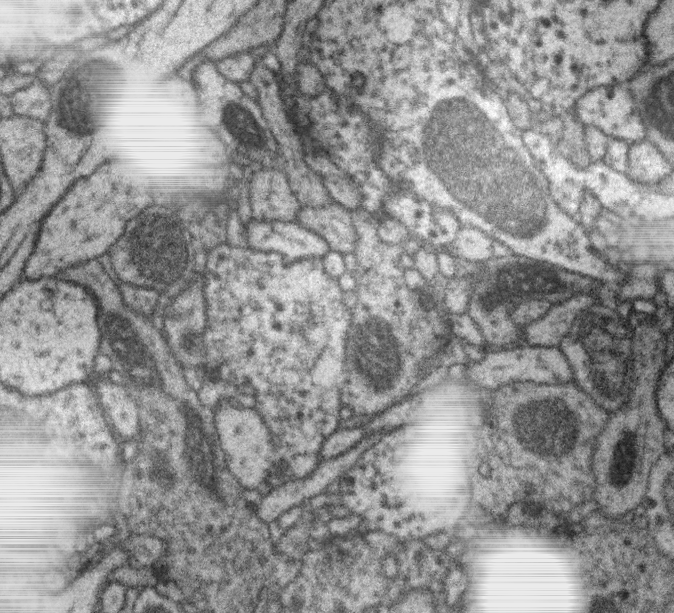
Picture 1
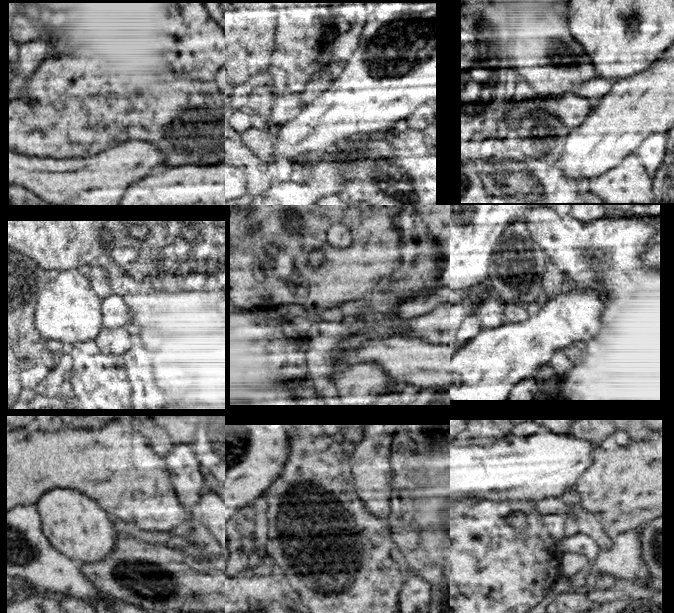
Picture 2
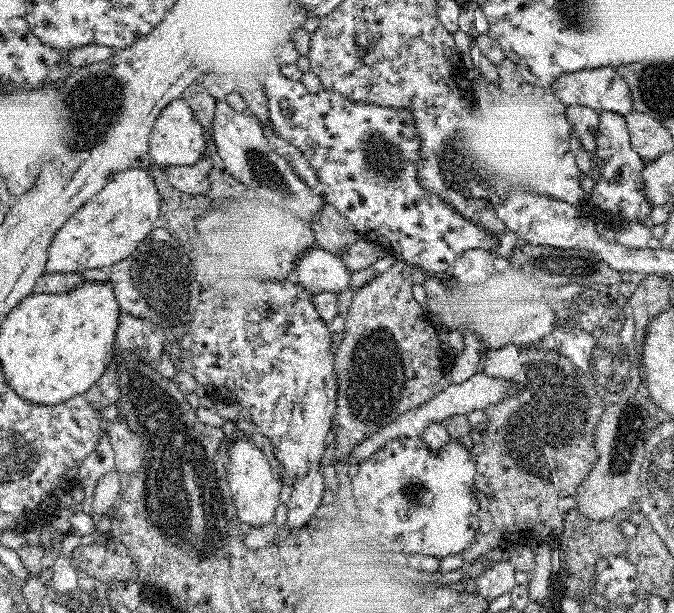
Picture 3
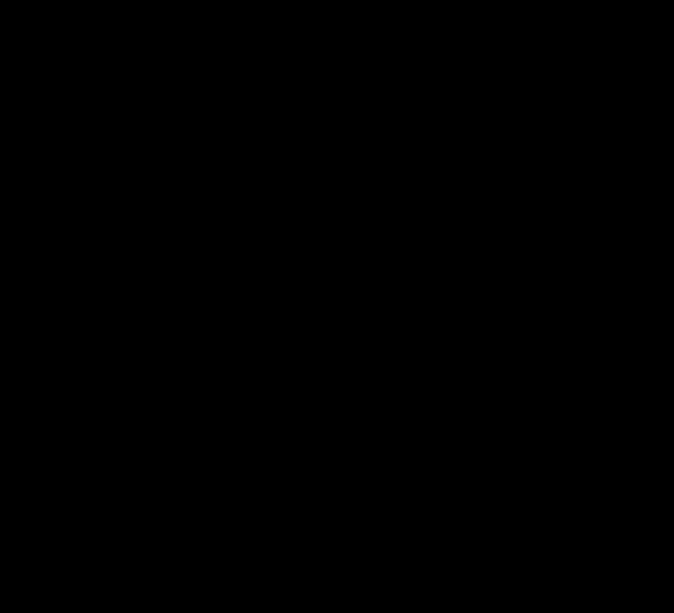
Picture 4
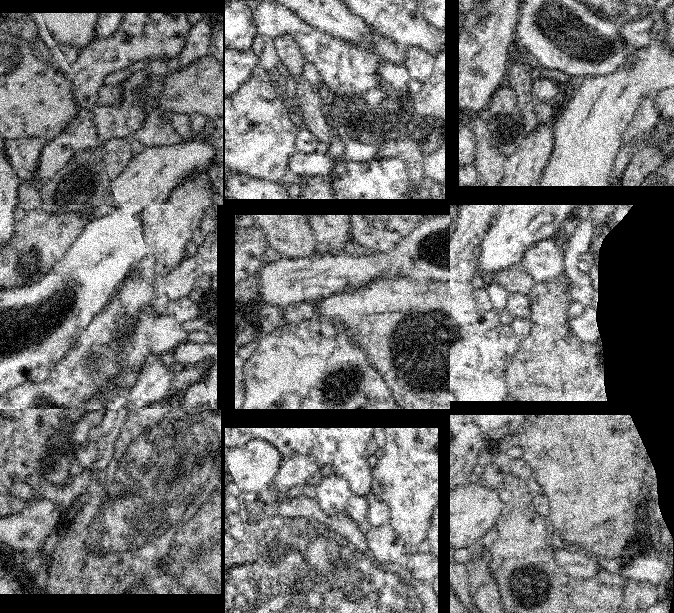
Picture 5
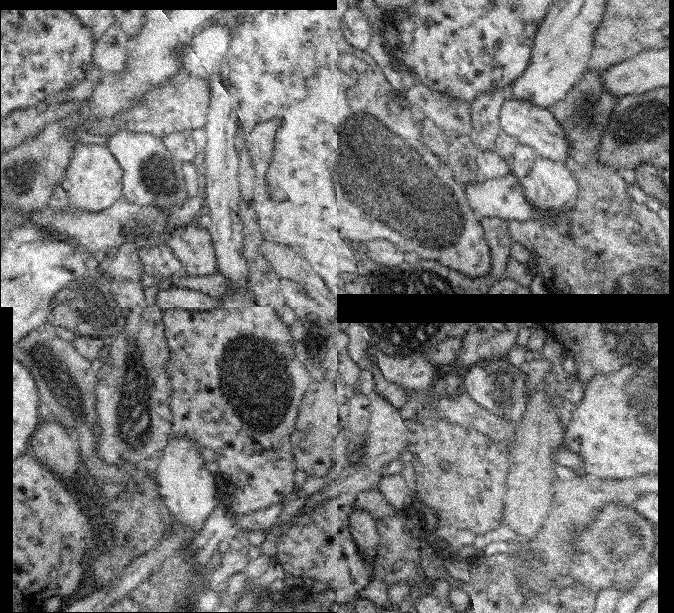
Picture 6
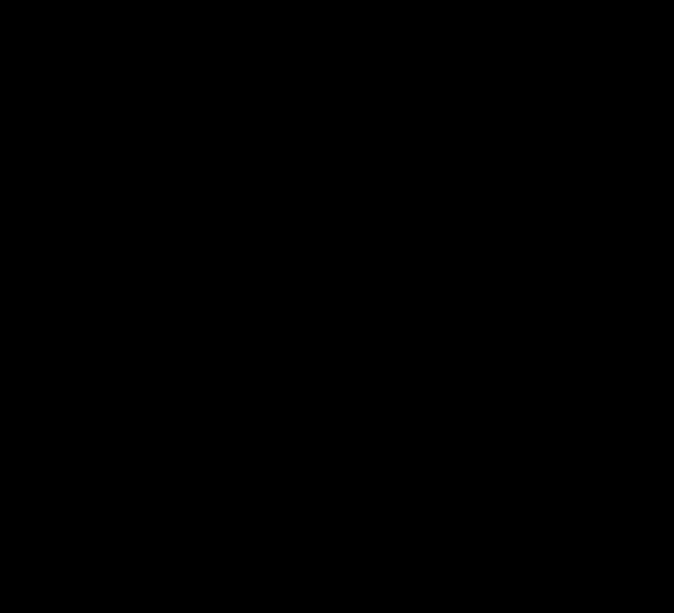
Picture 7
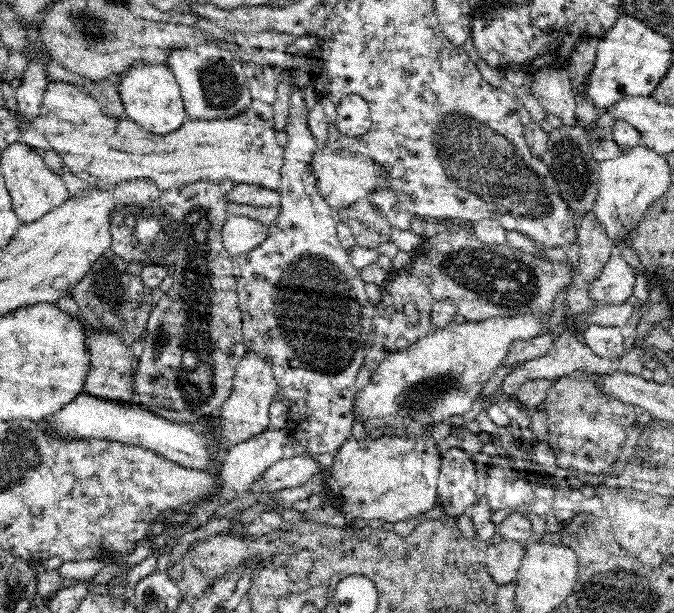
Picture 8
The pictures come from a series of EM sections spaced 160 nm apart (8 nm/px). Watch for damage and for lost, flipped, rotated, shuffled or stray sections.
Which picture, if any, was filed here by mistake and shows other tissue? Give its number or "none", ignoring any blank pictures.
none

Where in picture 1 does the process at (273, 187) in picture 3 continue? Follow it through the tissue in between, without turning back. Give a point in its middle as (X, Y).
(238, 121)

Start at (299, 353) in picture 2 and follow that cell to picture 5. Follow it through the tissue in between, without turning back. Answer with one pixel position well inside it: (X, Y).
(251, 467)

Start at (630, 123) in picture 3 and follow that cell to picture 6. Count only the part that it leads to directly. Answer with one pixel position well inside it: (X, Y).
(550, 188)

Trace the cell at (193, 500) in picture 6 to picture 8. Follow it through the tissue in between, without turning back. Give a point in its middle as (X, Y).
(247, 412)

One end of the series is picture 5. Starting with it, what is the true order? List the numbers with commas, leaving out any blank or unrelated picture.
5, 2, 8, 6, 1, 3

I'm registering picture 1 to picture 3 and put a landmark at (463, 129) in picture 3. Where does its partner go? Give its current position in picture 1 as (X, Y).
(461, 110)

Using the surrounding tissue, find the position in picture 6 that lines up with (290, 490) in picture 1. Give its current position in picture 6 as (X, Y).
(238, 550)

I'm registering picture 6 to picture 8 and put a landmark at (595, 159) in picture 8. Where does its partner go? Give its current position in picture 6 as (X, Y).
(499, 178)

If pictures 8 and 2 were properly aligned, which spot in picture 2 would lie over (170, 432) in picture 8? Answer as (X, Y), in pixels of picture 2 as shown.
(13, 183)

